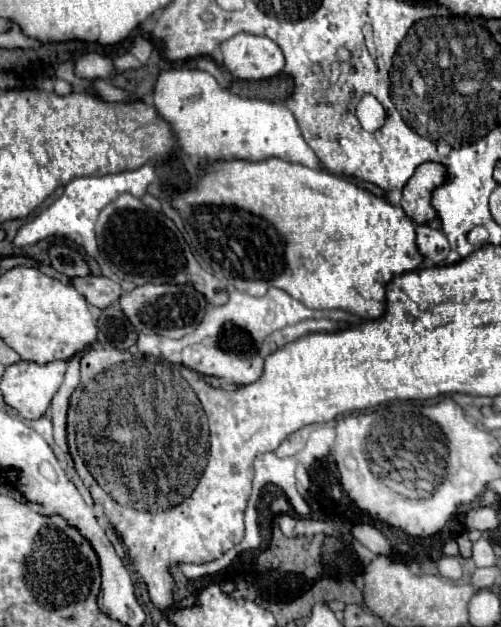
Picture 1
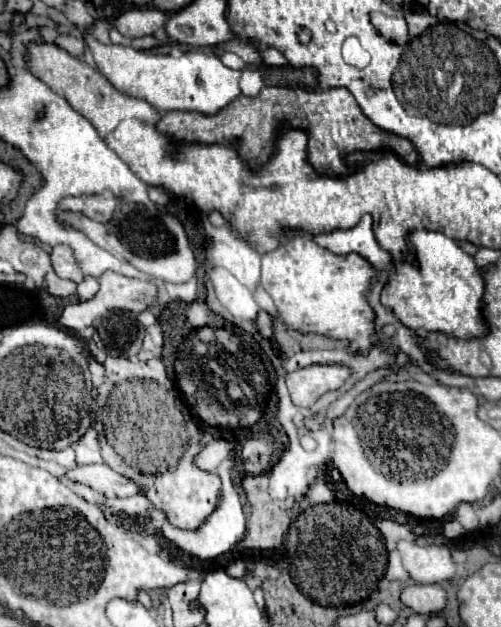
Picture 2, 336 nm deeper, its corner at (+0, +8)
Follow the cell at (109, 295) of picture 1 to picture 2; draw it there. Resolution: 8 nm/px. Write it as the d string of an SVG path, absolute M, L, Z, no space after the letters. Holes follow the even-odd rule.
M54 246L50 256L52 256L52 266L60 278L72 280L76 284L84 280L84 272L82 272L78 260L74 258L74 252L70 246Z

